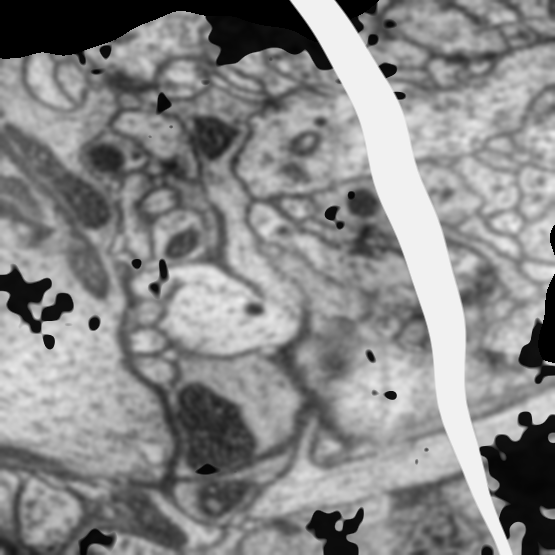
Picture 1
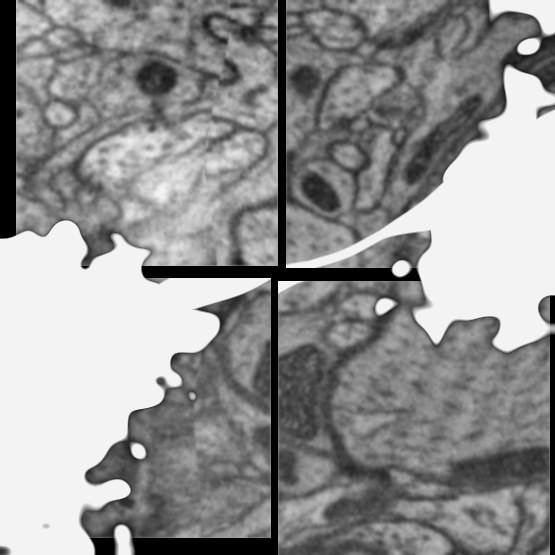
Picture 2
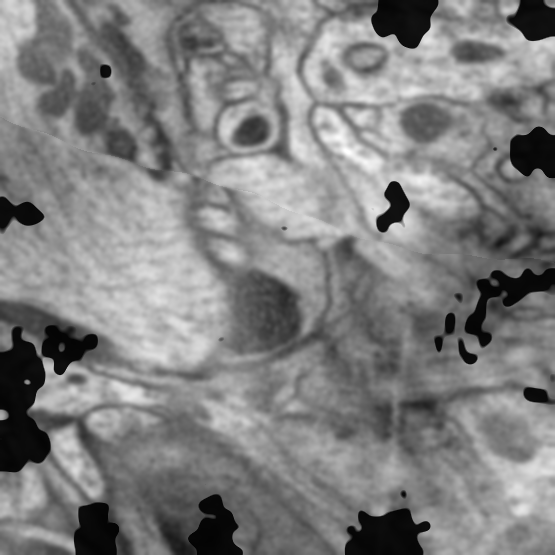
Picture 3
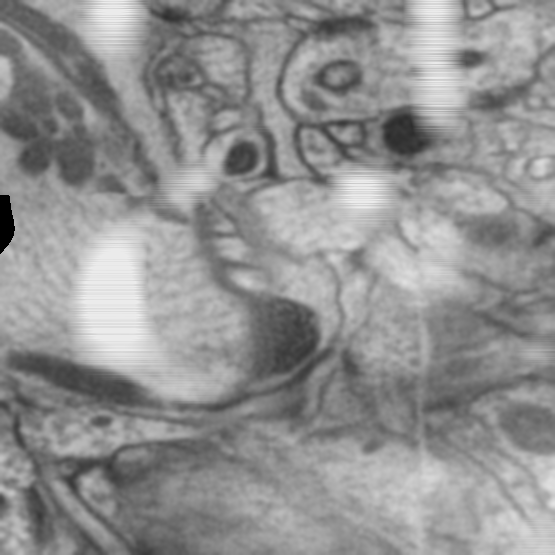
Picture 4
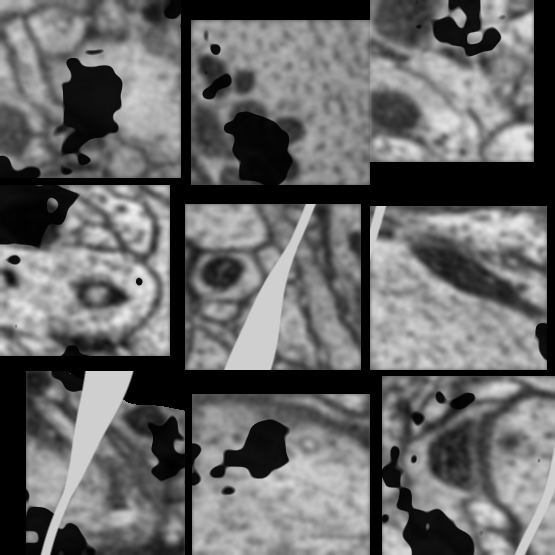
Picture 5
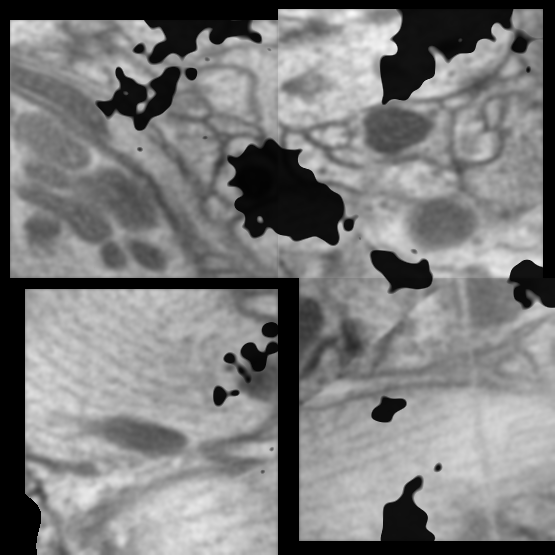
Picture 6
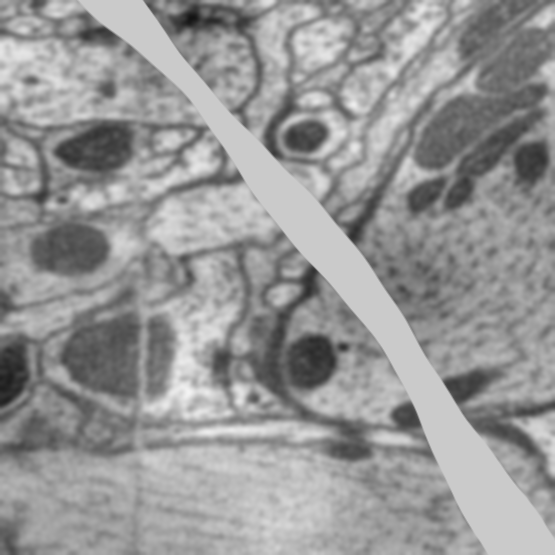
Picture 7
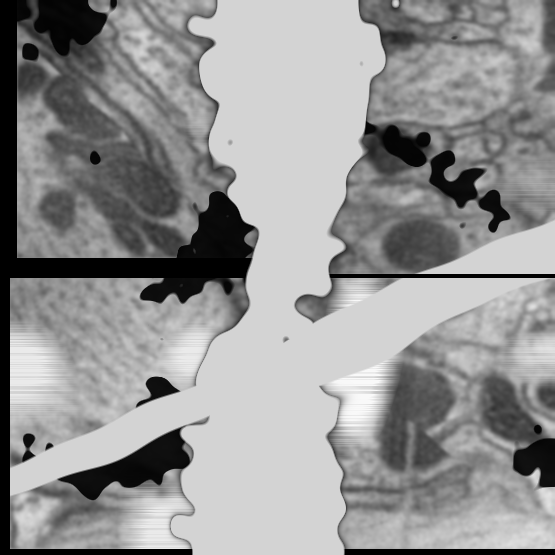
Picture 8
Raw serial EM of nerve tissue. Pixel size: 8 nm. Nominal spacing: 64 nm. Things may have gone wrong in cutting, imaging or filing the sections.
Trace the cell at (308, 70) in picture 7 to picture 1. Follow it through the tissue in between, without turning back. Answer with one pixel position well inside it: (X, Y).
(164, 137)

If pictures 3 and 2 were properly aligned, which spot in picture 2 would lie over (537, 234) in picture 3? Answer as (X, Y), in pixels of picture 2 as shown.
(26, 176)

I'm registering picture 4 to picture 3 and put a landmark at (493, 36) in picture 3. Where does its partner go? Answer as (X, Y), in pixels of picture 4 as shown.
(467, 40)

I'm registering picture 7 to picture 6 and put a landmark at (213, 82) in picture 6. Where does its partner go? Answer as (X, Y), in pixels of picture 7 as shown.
(339, 31)

